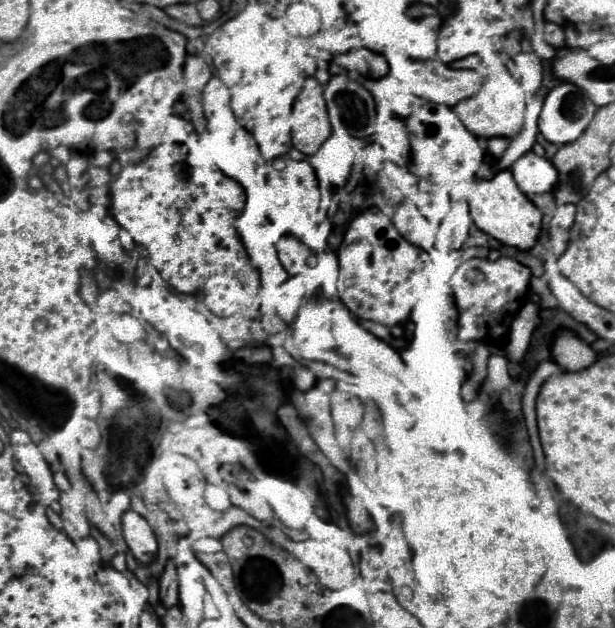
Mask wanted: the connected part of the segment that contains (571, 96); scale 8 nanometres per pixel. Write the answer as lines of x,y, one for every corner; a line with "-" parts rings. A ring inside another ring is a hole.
561,83
543,97
539,131
549,143
573,143
583,129
587,129
595,111
597,105
593,105
581,89
571,83

